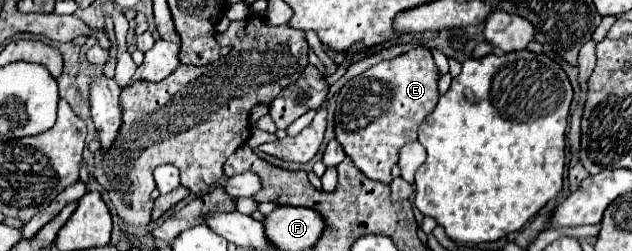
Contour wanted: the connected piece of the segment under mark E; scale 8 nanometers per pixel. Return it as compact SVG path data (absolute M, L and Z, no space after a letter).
M420 46L416 50L410 50L406 54L392 58L390 62L384 60L368 68L366 72L348 80L340 88L336 98L336 138L360 172L364 172L372 180L380 180L386 184L392 182L390 170L398 162L400 148L418 138L418 126L436 108L436 102L440 98L438 78L440 78L440 72L438 72L438 66L434 64L430 50Z

